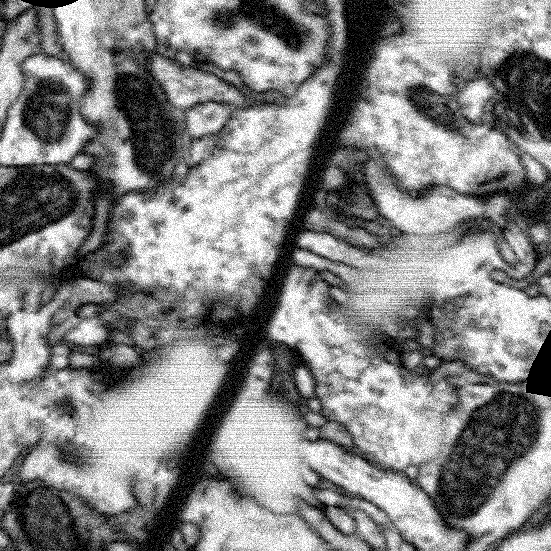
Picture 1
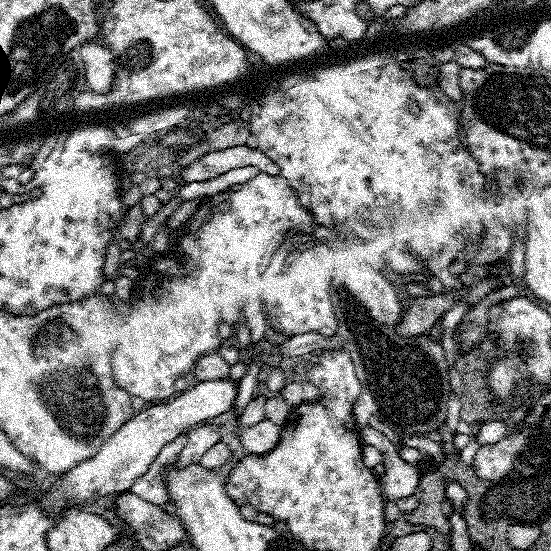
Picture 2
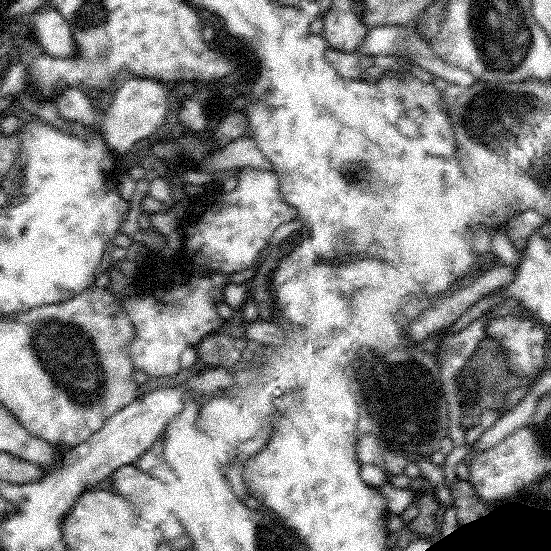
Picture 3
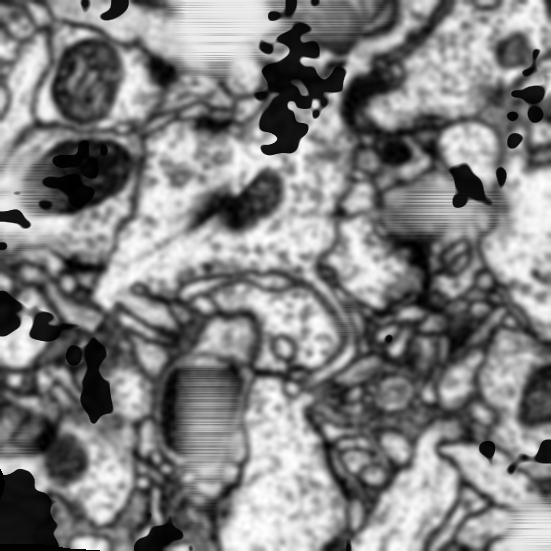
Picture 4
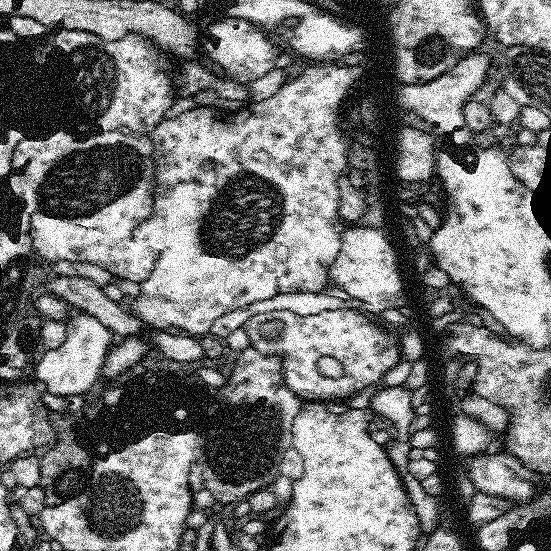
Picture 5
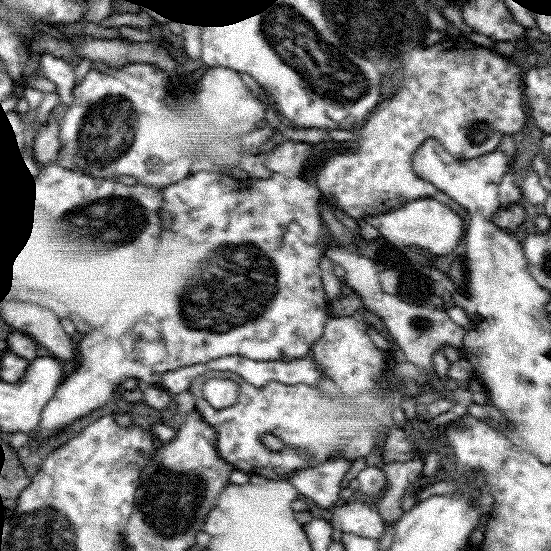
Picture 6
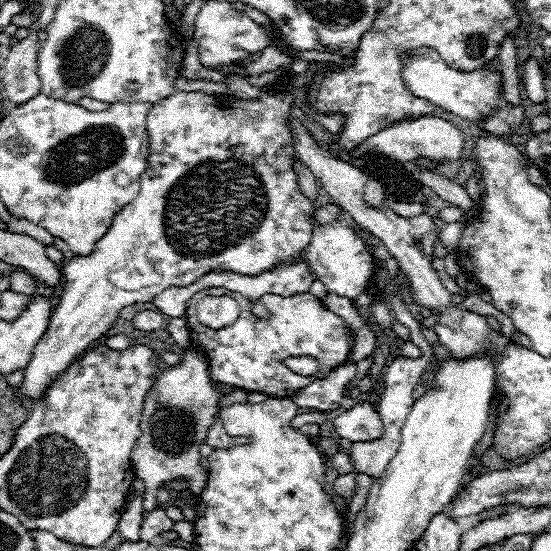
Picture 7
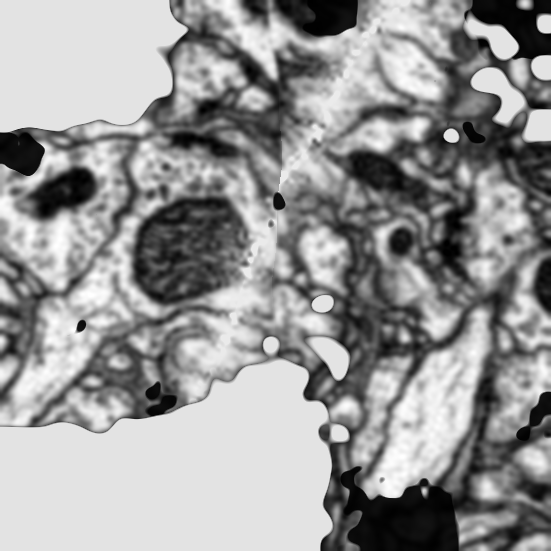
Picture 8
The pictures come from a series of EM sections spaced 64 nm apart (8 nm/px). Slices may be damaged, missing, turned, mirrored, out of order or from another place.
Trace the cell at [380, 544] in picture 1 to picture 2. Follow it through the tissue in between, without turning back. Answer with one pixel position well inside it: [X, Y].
[199, 441]

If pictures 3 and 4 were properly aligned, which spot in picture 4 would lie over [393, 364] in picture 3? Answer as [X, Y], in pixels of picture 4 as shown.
[210, 370]

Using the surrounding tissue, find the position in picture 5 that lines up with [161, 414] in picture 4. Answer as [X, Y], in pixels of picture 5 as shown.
[208, 449]

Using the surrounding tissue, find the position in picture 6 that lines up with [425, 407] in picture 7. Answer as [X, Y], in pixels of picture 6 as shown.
[420, 505]

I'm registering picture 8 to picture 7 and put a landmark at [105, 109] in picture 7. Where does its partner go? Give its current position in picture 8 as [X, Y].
[81, 149]

